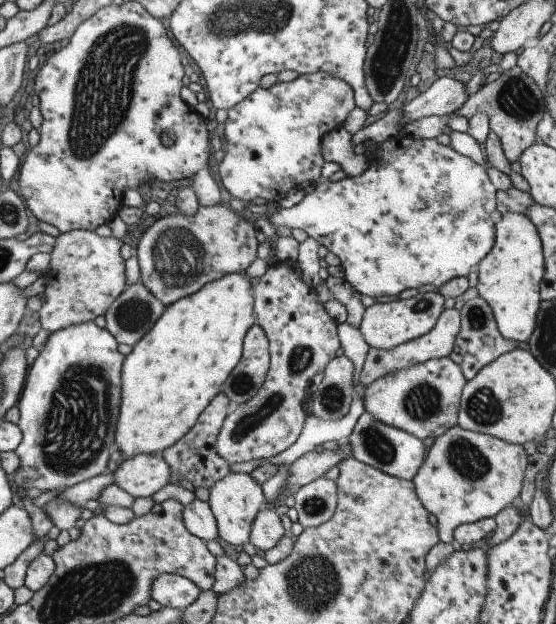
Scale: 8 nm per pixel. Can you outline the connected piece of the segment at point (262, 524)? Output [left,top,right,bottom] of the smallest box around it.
[249,508,288,551]

